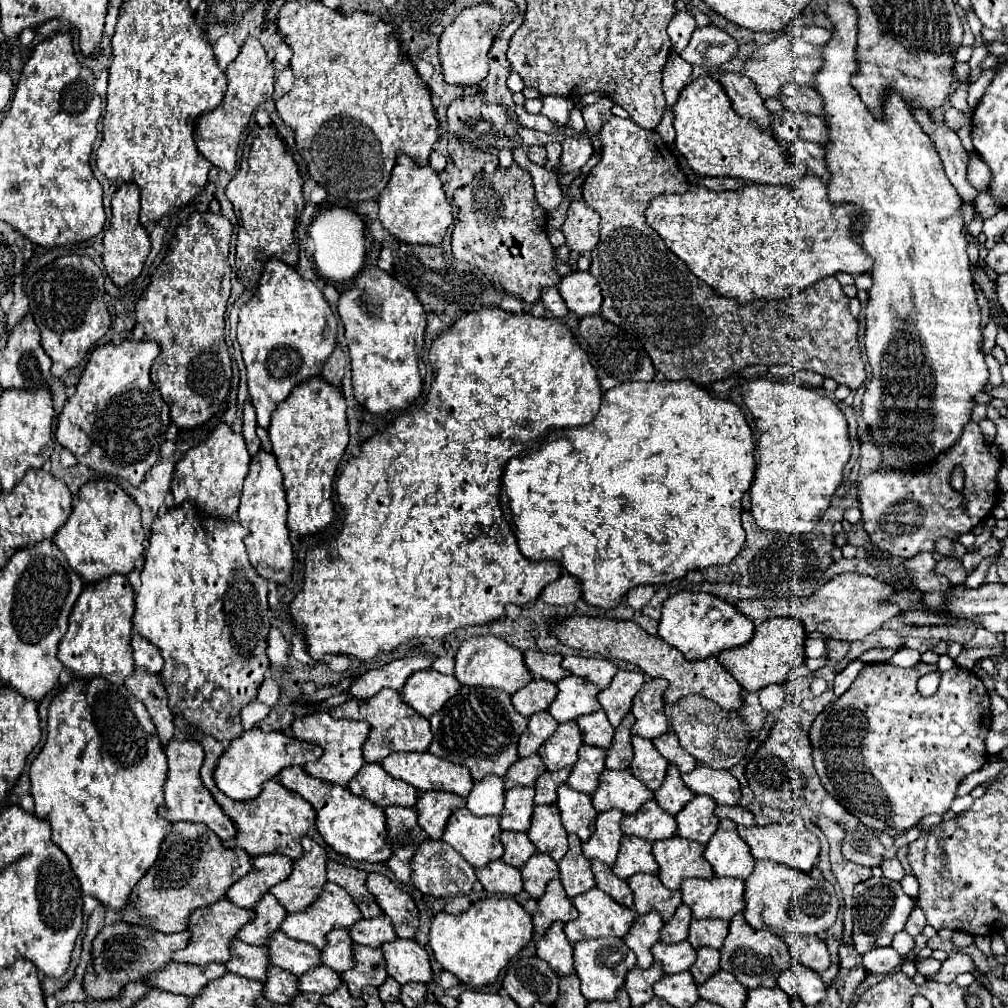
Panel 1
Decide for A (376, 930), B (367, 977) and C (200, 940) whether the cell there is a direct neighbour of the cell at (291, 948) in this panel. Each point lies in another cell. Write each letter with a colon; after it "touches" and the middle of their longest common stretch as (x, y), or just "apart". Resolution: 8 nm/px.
A: apart
B: apart
C: apart

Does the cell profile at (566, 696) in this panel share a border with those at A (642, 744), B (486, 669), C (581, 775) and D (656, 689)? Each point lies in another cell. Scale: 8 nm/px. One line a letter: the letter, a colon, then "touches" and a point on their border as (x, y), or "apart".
A: apart
B: apart
C: apart
D: apart

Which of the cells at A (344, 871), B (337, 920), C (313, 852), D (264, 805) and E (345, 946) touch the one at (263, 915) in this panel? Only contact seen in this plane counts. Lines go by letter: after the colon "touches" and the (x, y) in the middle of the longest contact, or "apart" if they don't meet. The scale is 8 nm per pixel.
A: apart
B: touches (283, 920)
C: touches (279, 902)
D: apart
E: apart

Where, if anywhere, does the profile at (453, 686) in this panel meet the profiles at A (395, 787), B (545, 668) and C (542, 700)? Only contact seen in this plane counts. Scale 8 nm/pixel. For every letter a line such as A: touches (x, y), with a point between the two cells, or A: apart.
A: apart
B: apart
C: apart

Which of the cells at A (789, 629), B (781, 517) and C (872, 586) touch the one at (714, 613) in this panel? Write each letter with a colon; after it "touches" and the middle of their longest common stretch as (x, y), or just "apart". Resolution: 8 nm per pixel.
A: touches (739, 646)
B: apart
C: touches (745, 615)

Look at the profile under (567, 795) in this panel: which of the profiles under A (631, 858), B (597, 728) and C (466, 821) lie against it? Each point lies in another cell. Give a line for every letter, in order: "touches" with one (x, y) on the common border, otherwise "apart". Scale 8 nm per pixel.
A: apart
B: apart
C: apart

